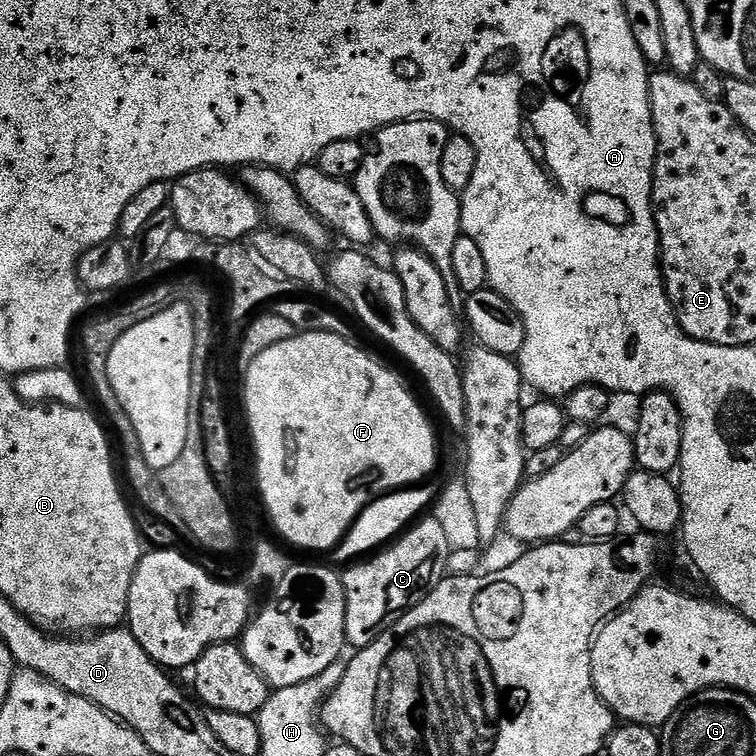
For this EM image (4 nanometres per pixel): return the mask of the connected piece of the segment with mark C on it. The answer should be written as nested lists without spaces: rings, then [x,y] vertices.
[[[436,519],[423,520],[413,523],[395,543],[385,547],[379,554],[349,567],[343,573],[346,598],[344,639],[351,647],[353,644],[353,649],[359,650],[373,644],[410,609],[421,604],[440,585],[448,572],[450,549],[445,531]]]

